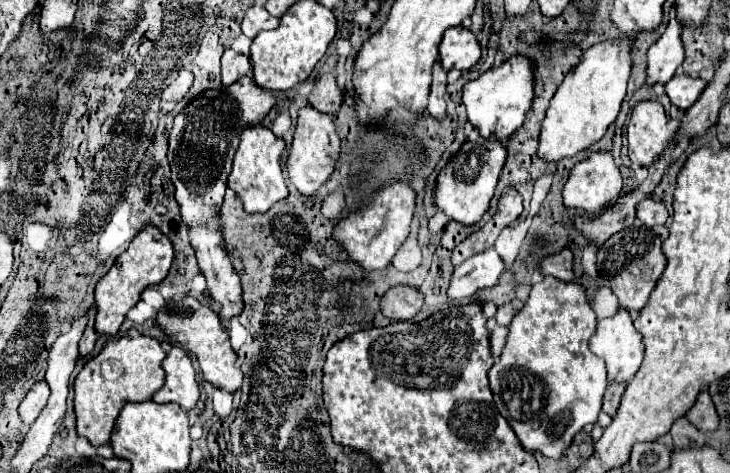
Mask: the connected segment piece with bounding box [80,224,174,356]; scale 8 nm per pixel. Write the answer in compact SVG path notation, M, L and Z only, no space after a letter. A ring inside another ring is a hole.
M144 226L136 236L134 240L130 242L128 250L122 252L114 266L110 268L110 272L106 276L102 276L96 284L96 306L98 306L98 314L96 314L96 306L92 306L88 310L88 326L84 330L84 336L80 340L80 356L86 356L94 350L94 342L96 342L96 330L98 334L108 334L108 336L114 336L128 310L132 306L136 306L136 302L140 300L140 294L142 290L146 290L148 286L152 284L158 284L166 278L168 270L170 270L170 264L174 260L174 248L172 248L172 242L166 238L166 234L162 234L162 230L158 230L156 226ZM94 316L96 316L96 328L94 328Z

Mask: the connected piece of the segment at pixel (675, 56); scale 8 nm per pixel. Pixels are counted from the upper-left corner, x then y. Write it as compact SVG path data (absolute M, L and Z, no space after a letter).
M670 8L670 22L664 34L650 46L648 50L648 86L666 84L676 68L684 62L684 46L682 46L682 24L678 24L676 8Z

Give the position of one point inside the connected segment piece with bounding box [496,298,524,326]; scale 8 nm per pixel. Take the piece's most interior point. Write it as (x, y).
(506, 312)

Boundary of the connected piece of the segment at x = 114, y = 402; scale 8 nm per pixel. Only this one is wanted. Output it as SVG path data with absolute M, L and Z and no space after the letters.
M130 332L122 338L108 340L98 356L86 360L84 368L74 380L74 412L78 436L88 438L92 446L108 444L122 406L126 402L144 402L164 386L164 370L160 366L164 356L166 352L158 340Z

